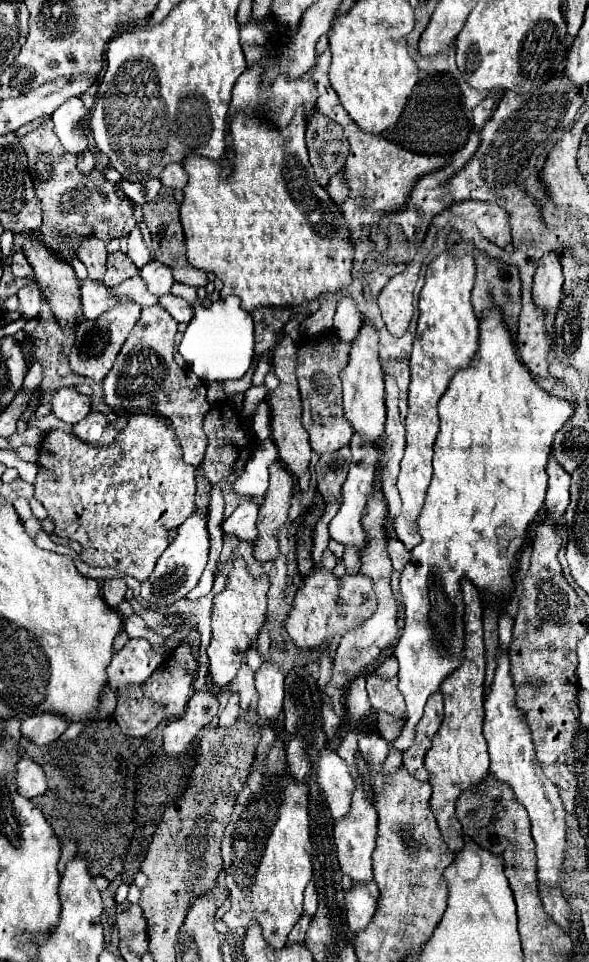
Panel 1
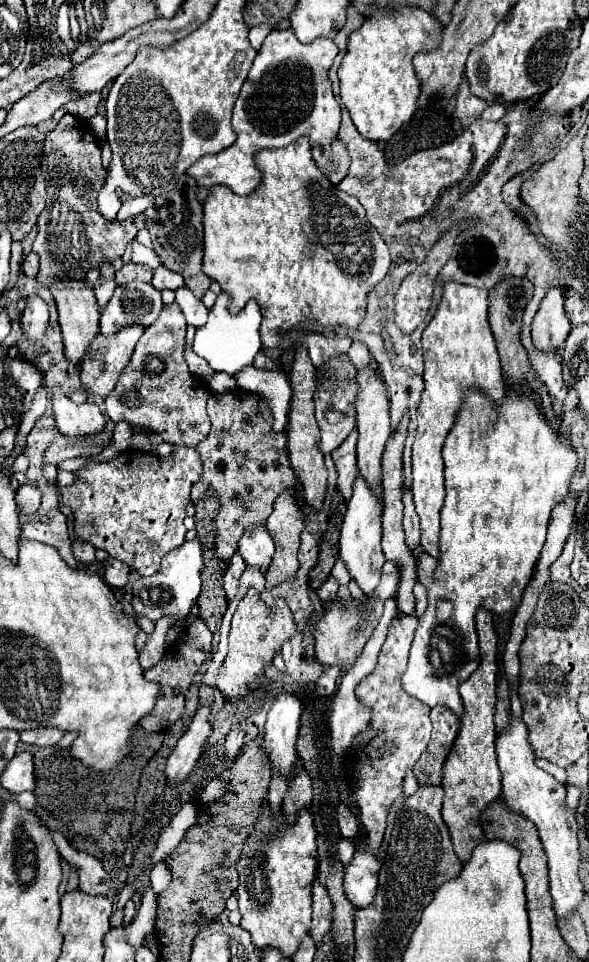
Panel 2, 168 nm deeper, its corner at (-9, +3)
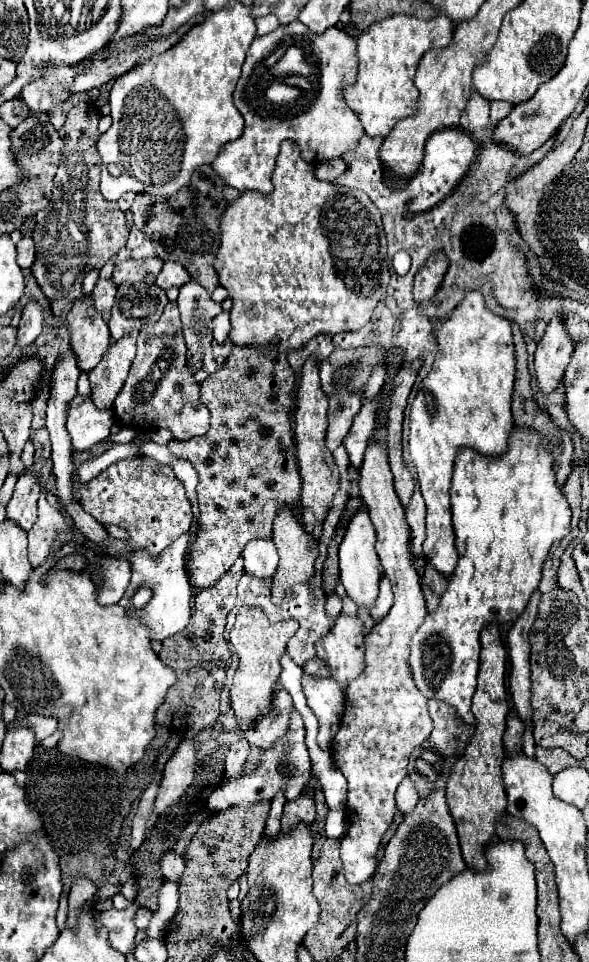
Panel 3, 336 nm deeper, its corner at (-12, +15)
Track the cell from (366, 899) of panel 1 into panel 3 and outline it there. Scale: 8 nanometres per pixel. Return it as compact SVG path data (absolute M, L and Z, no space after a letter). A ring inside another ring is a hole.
M371 444L367 448L359 476L361 498L377 532L375 550L383 564L385 576L391 580L395 604L391 606L389 614L365 636L367 666L363 674L349 684L341 728L331 744L333 758L349 782L345 808L349 830L341 838L341 860L349 884L361 884L373 876L377 868L375 854L379 850L379 842L393 822L397 810L395 790L407 776L411 752L419 744L423 744L433 730L433 722L427 710L427 698L417 690L409 668L411 636L423 624L427 608L419 574L409 554L411 530L405 520L405 508L393 488L387 452L379 444Z

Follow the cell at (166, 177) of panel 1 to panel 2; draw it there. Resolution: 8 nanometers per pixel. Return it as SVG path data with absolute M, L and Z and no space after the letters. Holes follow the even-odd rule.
M292 28L270 32L256 54L250 74L234 104L232 124L238 134L236 142L214 156L200 158L196 164L192 164L186 170L186 174L192 176L198 186L210 188L216 184L224 184L232 188L236 194L246 196L260 182L260 172L254 164L254 154L258 150L280 148L280 146L286 146L288 142L294 142L300 136L308 136L312 146L324 146L332 142L340 128L340 106L334 100L330 80L328 80L328 70L336 54L338 54L338 48L328 38L302 44L294 36ZM288 74L300 74L300 84L296 88L286 88ZM260 94L268 94L268 96L260 96ZM266 106L276 106L274 110L278 112L272 112L272 114L264 112Z

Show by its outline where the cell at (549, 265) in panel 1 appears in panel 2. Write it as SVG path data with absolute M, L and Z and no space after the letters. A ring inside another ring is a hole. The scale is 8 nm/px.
M554 286L548 290L532 322L532 340L540 350L558 350L572 324L564 308L564 288Z

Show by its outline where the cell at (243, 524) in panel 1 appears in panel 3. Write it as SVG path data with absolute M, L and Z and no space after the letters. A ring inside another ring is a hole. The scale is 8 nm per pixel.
M253 540L251 544L245 546L243 560L245 560L245 572L265 582L273 578L279 562L273 540Z

